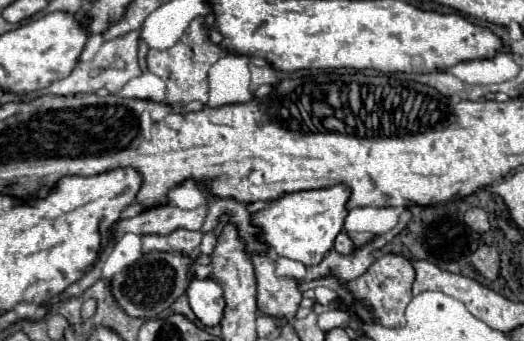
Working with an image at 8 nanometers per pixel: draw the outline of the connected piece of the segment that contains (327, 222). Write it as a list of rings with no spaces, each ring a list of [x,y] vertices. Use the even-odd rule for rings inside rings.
[[[346,185],[286,193],[280,199],[270,201],[268,207],[256,211],[250,217],[250,223],[260,227],[256,239],[272,247],[280,257],[296,259],[304,265],[318,265],[324,253],[332,249],[334,237],[342,231],[342,217],[348,213],[344,207],[348,197],[350,189],[346,189]]]

